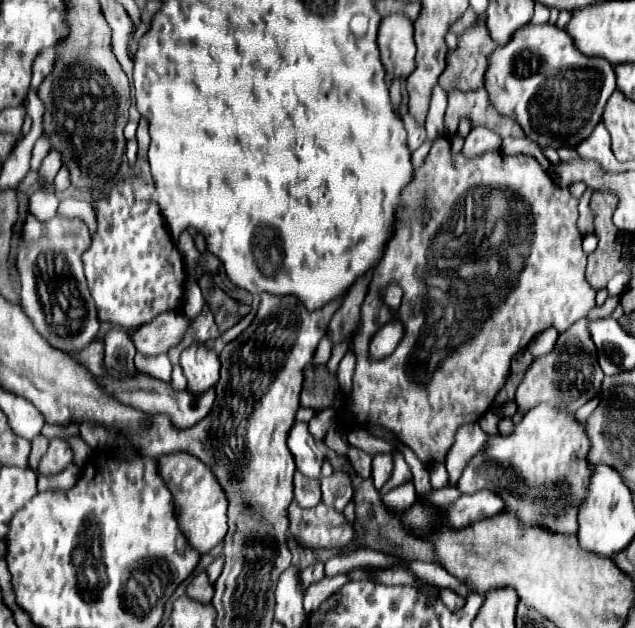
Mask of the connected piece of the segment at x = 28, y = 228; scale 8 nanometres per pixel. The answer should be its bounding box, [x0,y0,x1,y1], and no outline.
[16,215,100,351]

